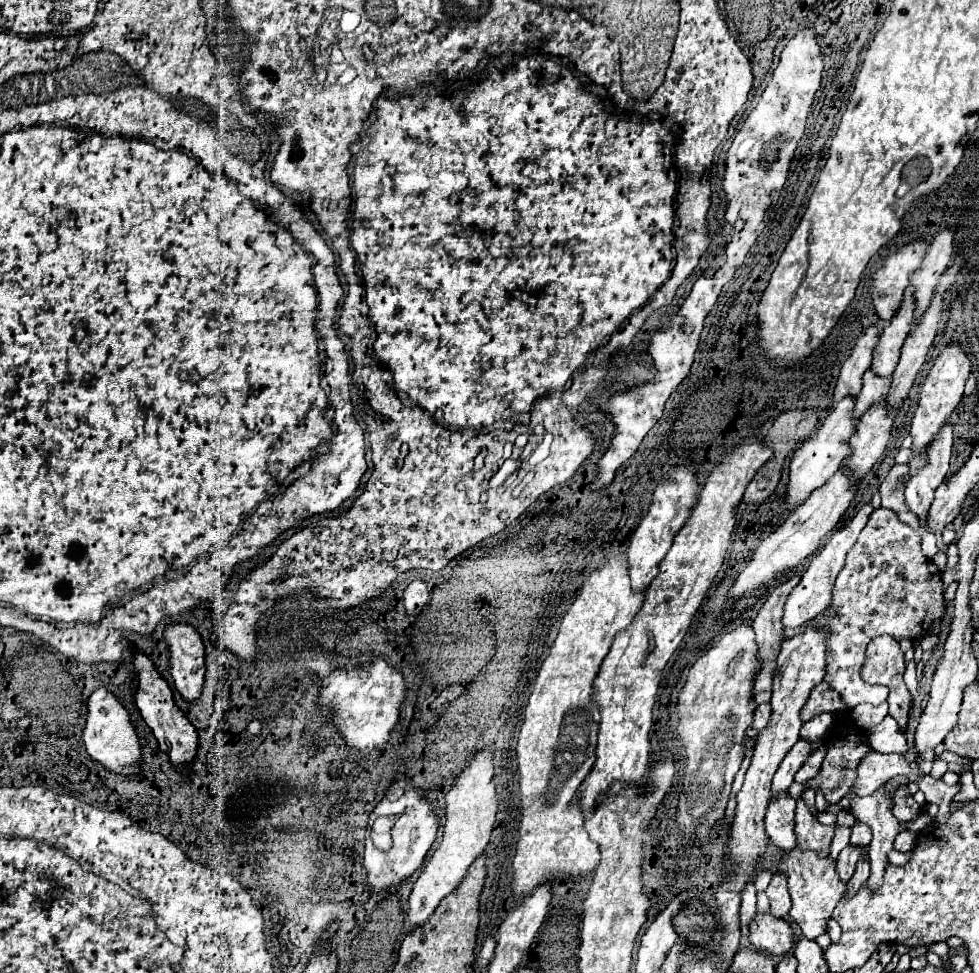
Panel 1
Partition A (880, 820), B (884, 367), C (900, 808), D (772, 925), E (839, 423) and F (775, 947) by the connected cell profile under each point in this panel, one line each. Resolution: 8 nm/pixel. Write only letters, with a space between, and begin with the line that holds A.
A
B
C
D F
E

